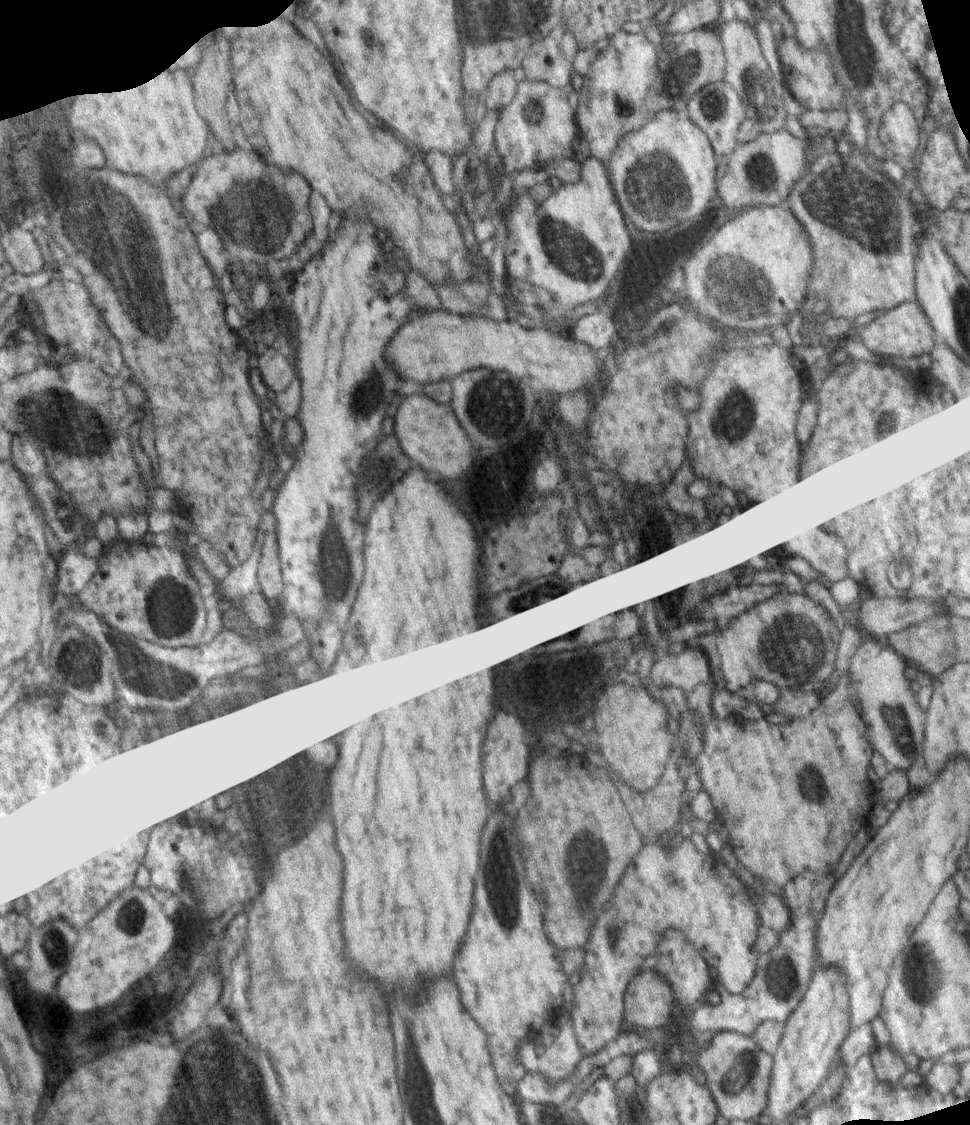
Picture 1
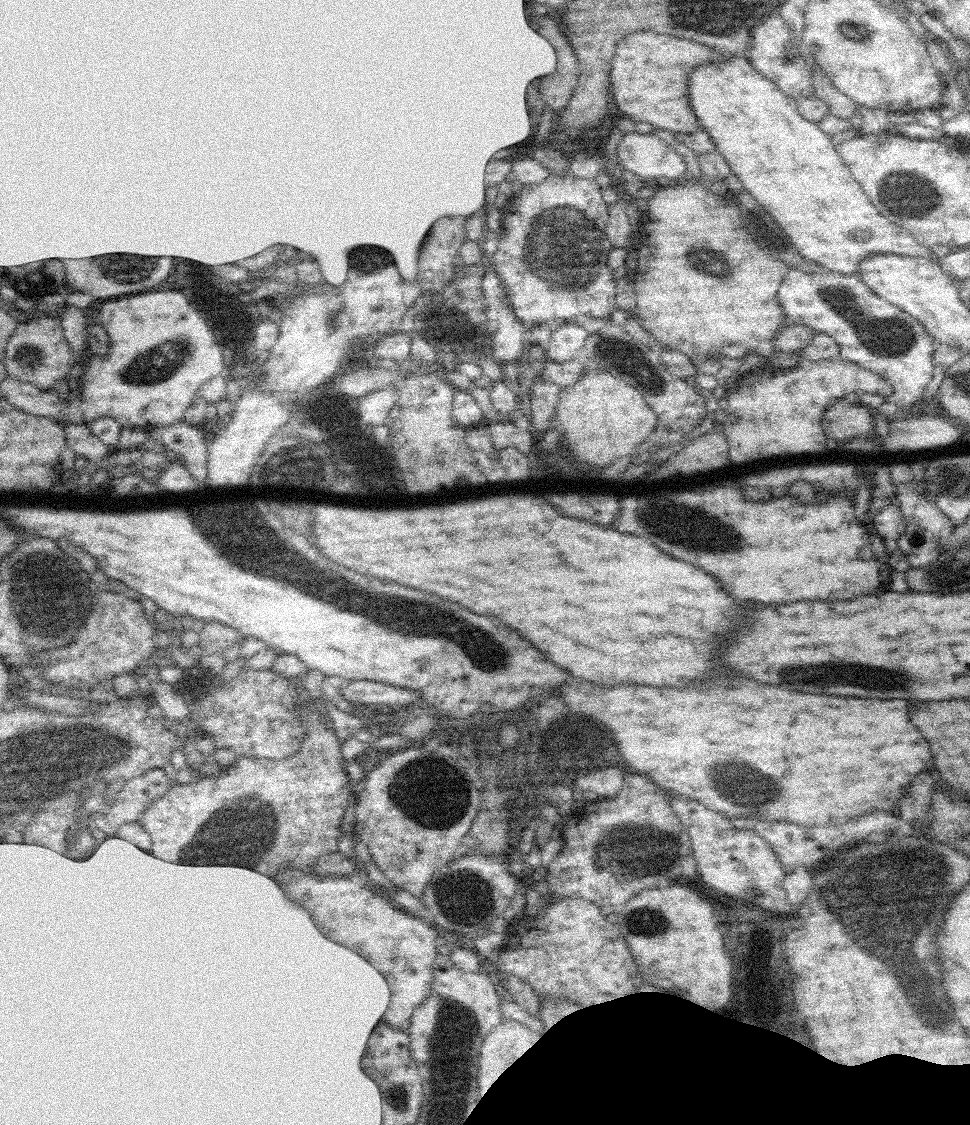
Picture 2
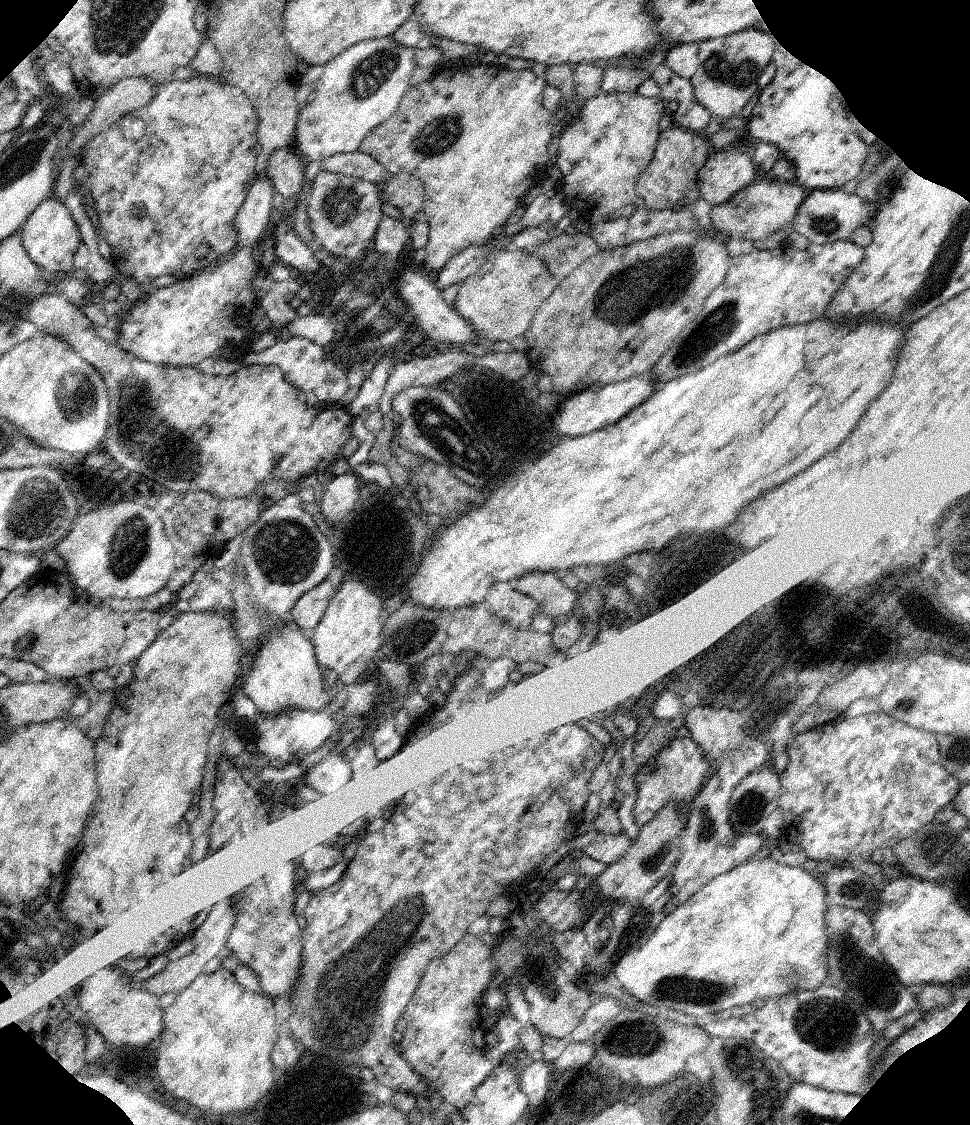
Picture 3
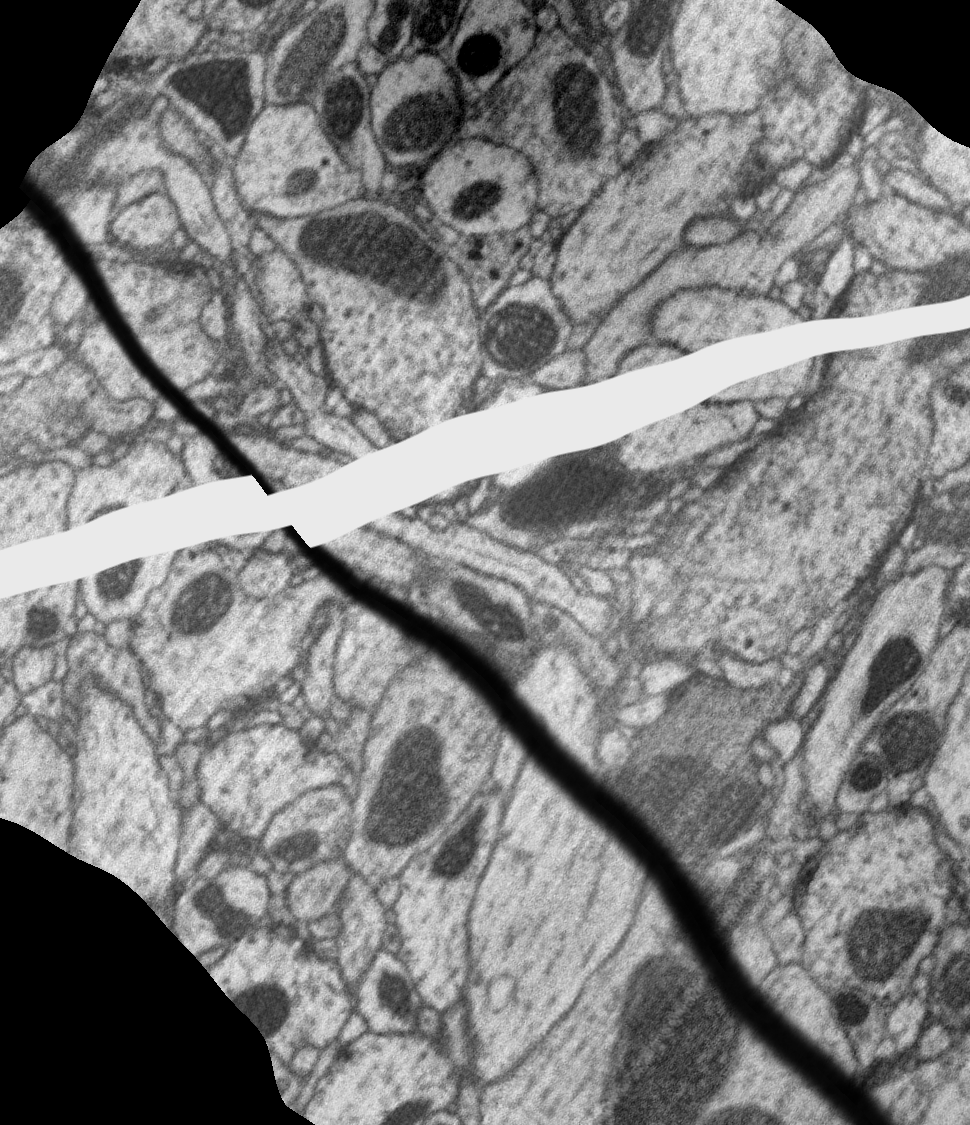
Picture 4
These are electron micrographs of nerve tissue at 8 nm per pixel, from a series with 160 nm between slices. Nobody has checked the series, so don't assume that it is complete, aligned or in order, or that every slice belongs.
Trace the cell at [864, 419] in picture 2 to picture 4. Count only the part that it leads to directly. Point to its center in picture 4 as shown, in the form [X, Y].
[314, 827]

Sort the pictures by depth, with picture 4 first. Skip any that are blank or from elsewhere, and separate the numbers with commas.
4, 3, 1, 2

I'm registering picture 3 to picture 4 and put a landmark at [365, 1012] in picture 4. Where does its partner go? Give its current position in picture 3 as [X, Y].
[865, 196]

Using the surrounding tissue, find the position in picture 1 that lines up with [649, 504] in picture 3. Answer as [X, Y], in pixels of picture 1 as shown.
[383, 787]

